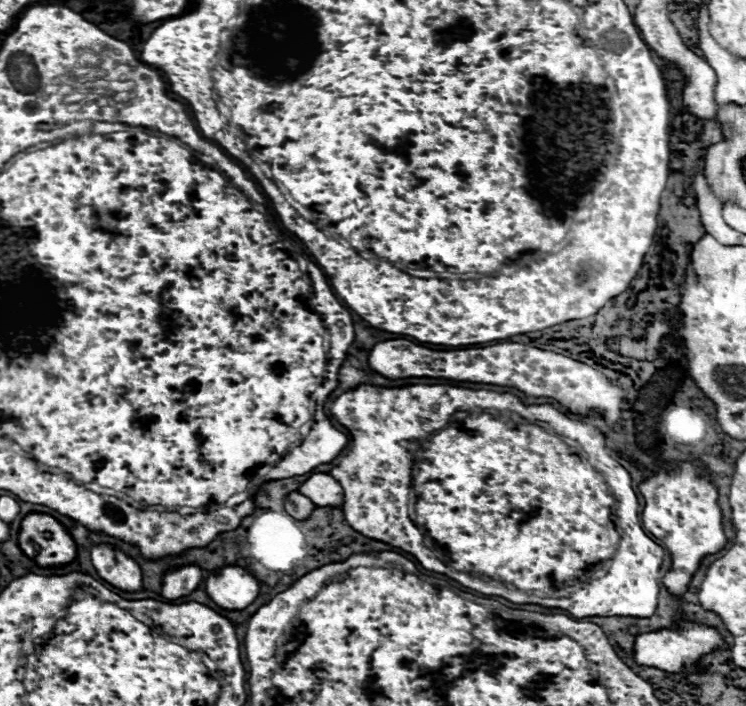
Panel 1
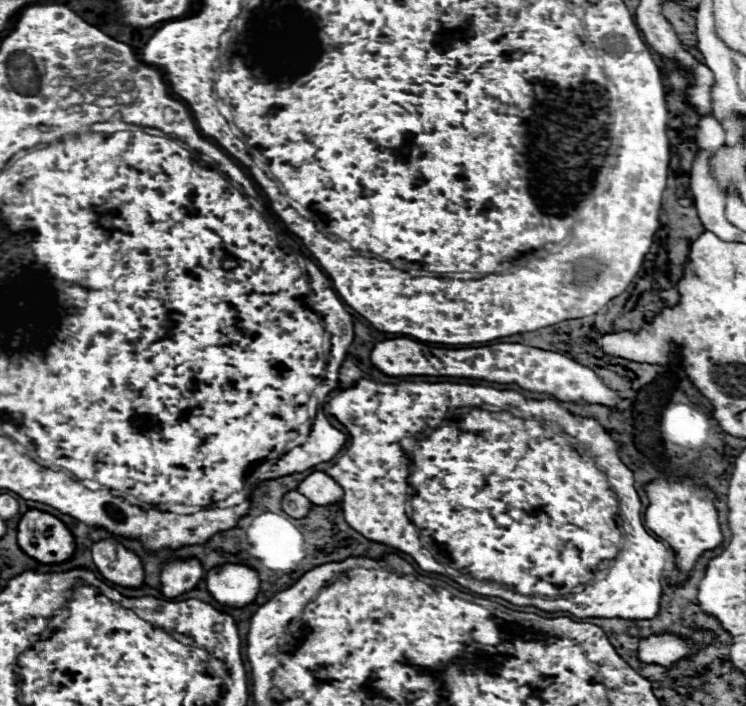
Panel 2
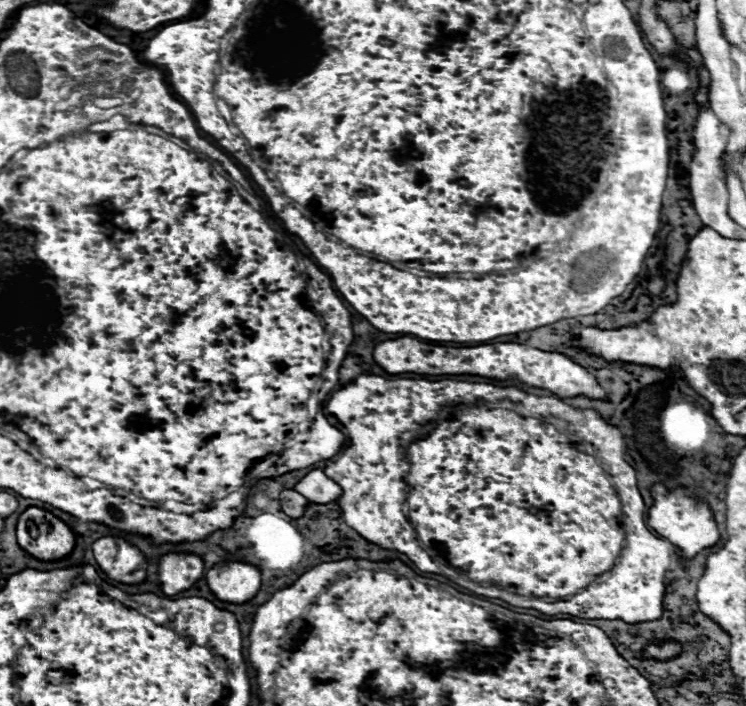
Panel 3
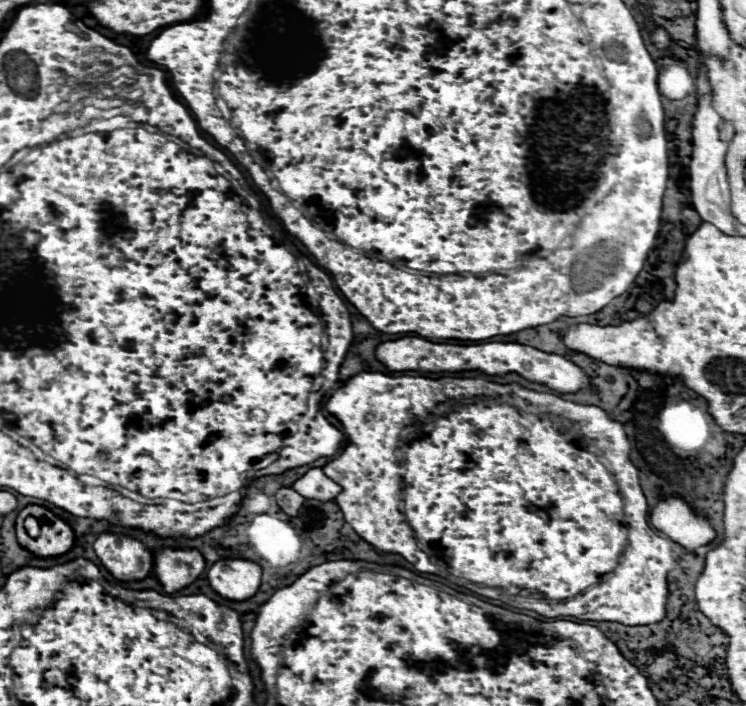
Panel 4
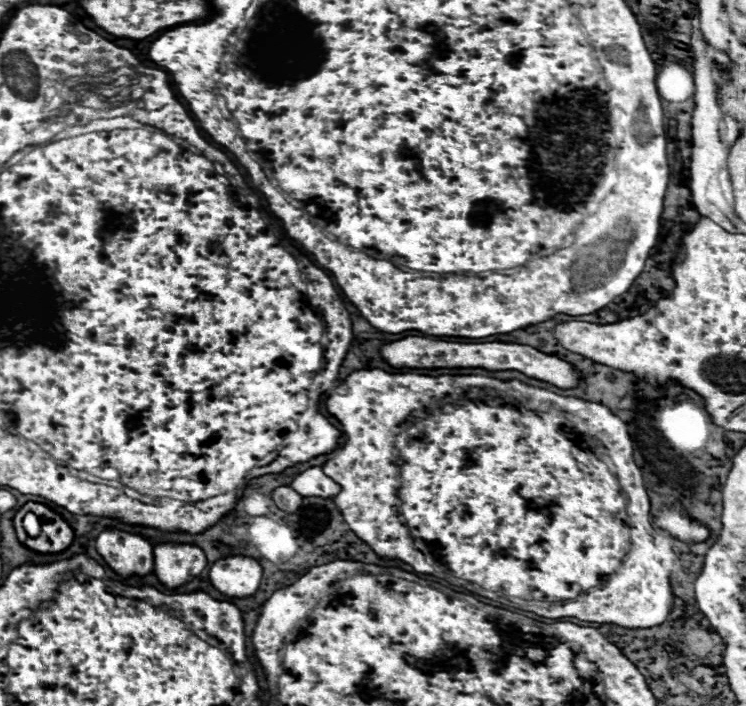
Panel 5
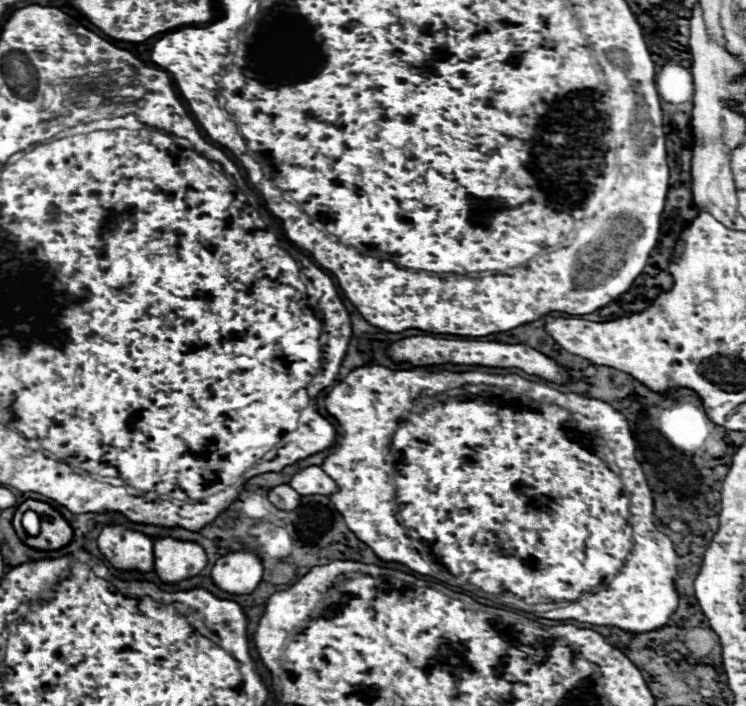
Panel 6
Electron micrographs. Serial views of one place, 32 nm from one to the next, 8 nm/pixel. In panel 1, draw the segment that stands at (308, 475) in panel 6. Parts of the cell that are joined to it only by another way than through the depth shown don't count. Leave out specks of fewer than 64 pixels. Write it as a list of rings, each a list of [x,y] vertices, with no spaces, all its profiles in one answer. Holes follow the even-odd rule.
[[[316,472],[298,490],[316,506],[340,506],[344,502],[344,490],[330,474]]]

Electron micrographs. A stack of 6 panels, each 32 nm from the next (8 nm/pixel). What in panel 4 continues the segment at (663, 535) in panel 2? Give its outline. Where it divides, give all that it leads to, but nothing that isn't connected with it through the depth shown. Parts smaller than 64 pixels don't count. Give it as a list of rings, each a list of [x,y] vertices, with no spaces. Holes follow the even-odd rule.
[[[682,498],[660,502],[650,514],[650,524],[670,540],[682,544],[688,552],[716,538],[714,528],[704,518],[696,516]]]

